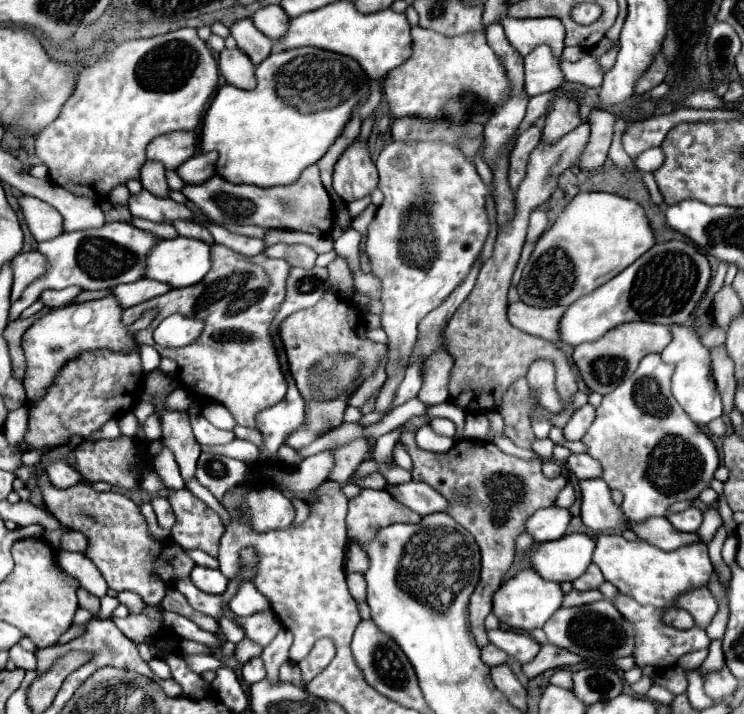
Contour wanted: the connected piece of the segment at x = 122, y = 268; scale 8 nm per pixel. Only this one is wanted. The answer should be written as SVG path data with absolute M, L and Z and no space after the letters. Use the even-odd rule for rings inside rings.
M112 222L104 224L98 230L78 230L78 232L64 232L58 238L48 242L40 242L38 250L46 256L48 268L46 272L36 278L22 296L10 308L10 320L16 320L24 308L40 298L44 290L50 288L66 288L66 286L80 286L84 290L104 290L124 282L134 282L144 276L144 260L150 248L158 242L156 236L136 230L132 224L126 222Z

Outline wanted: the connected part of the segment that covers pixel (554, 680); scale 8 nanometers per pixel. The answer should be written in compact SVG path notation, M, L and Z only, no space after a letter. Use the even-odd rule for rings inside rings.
M556 670L552 676L550 676L550 684L554 686L560 686L560 688L572 688L572 672L570 670Z

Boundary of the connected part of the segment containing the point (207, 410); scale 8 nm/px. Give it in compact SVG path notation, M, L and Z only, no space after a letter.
M206 404L202 408L202 416L220 430L232 430L236 426L232 414L222 404Z

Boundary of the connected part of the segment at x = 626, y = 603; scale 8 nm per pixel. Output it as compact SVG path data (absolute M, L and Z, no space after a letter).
M618 592L612 602L614 602L616 610L634 626L636 648L634 648L632 656L634 656L638 668L652 666L652 668L656 668L656 670L666 670L666 668L674 666L682 654L710 646L710 638L706 636L706 632L704 632L702 628L692 628L692 630L672 628L672 626L664 624L664 620L662 620L662 610L652 608L652 606L642 606L642 604L638 604L632 596L628 596L628 594Z

